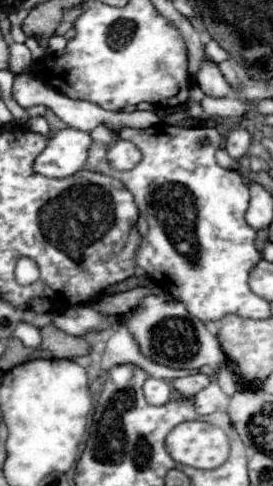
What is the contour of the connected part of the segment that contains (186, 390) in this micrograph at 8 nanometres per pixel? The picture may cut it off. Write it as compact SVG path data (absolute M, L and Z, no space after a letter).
M194 373L194 375L188 375L188 377L174 381L174 387L180 391L182 397L192 397L208 385L210 385L210 377L202 375L202 373Z

